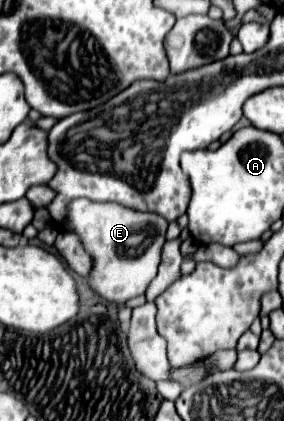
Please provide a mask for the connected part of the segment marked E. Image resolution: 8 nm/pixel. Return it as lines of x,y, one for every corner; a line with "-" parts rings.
80,198
68,204
68,228
80,238
84,250
92,256
94,266
88,276
88,286
100,298
124,304
146,292
158,272
160,252
166,242
168,222
164,222
162,216
156,216
156,212
136,212
116,202
92,202

